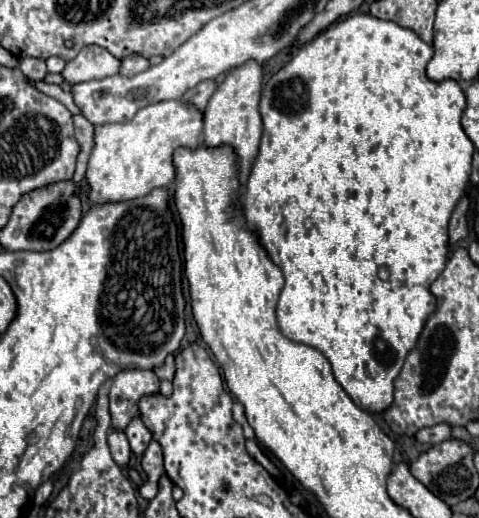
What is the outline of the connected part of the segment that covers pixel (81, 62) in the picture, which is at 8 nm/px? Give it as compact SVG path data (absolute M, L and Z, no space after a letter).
M88 45L76 55L76 59L66 63L62 75L68 83L74 83L74 81L110 77L116 75L118 69L120 69L120 59L116 59L110 51L106 51L100 45Z

